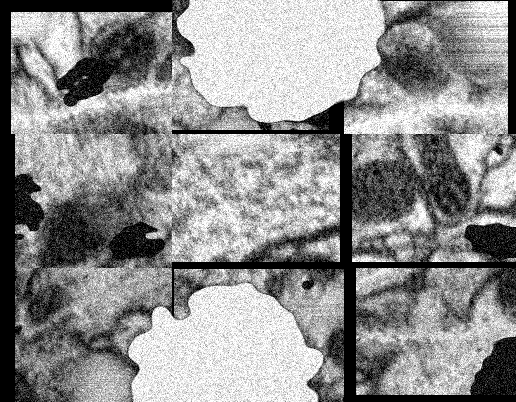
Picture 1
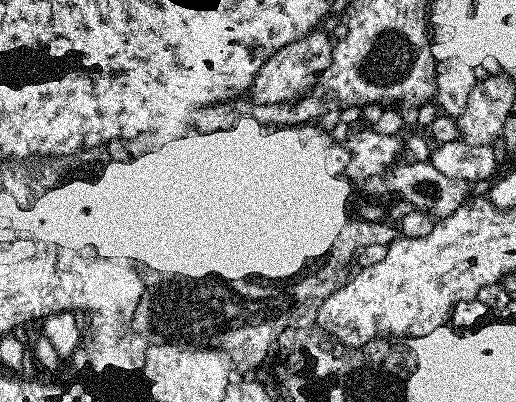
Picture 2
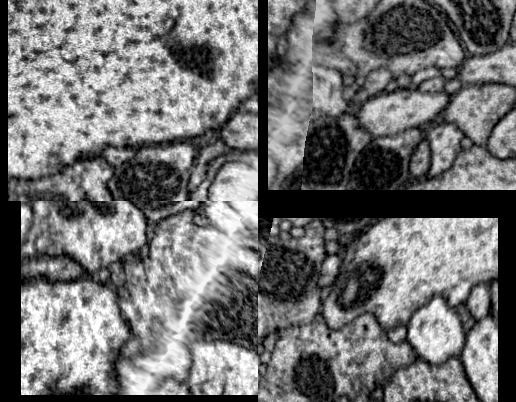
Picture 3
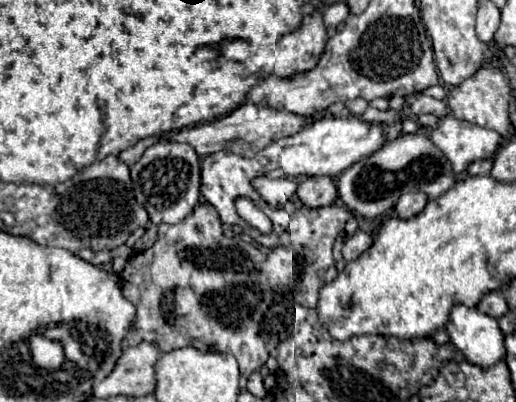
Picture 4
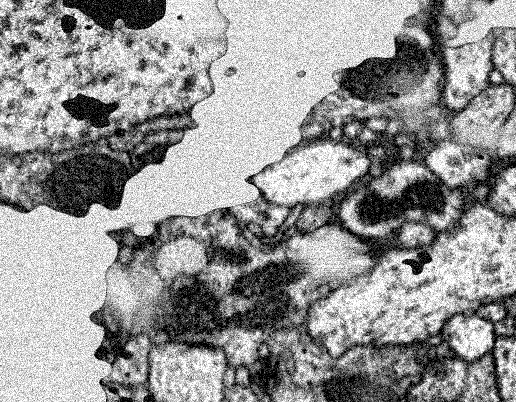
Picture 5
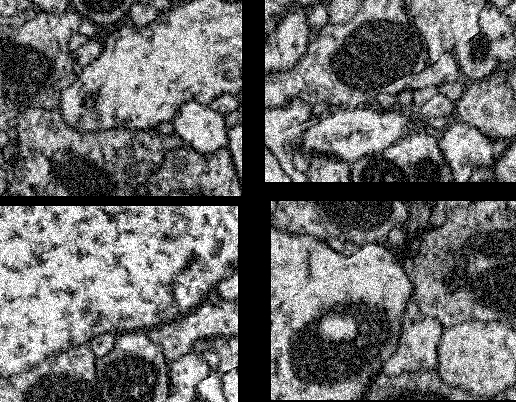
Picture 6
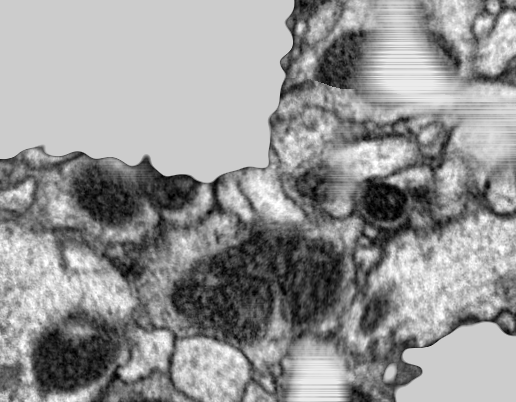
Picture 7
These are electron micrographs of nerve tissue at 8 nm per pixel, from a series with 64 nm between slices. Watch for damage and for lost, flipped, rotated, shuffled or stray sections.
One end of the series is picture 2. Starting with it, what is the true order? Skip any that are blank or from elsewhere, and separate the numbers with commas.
2, 5, 4, 6, 7, 1, 3

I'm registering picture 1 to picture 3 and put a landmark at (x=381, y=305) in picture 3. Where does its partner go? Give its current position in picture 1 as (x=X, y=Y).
(x=75, y=315)

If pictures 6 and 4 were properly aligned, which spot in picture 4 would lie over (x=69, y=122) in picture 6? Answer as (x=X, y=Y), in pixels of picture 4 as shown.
(x=332, y=323)

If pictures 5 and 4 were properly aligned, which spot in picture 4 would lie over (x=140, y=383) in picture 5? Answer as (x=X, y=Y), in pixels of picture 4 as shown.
(x=144, y=395)

